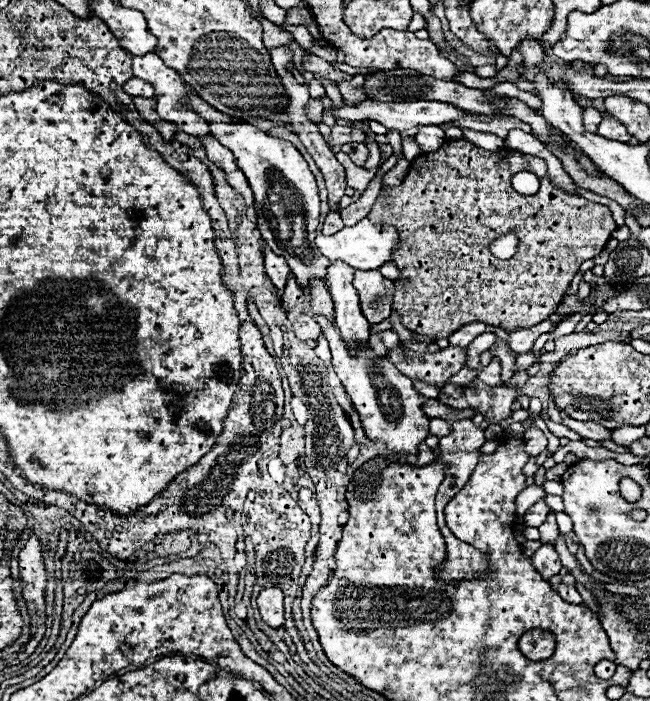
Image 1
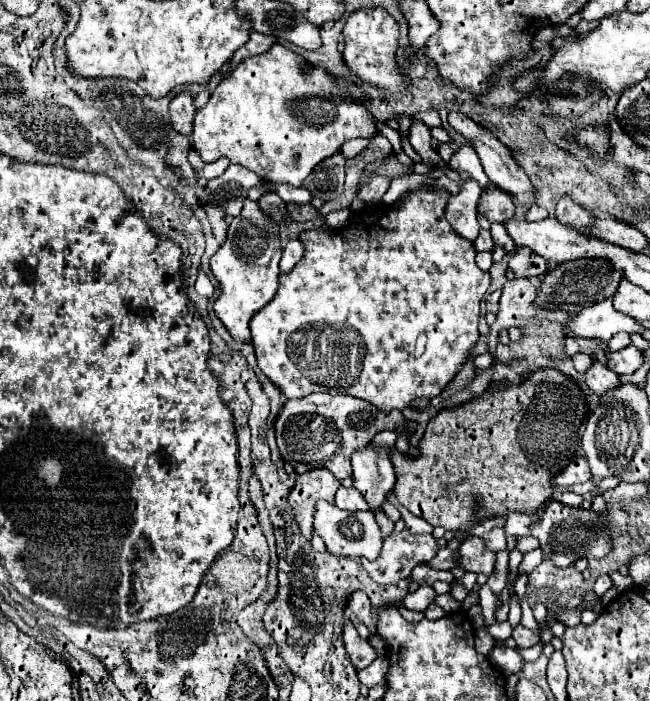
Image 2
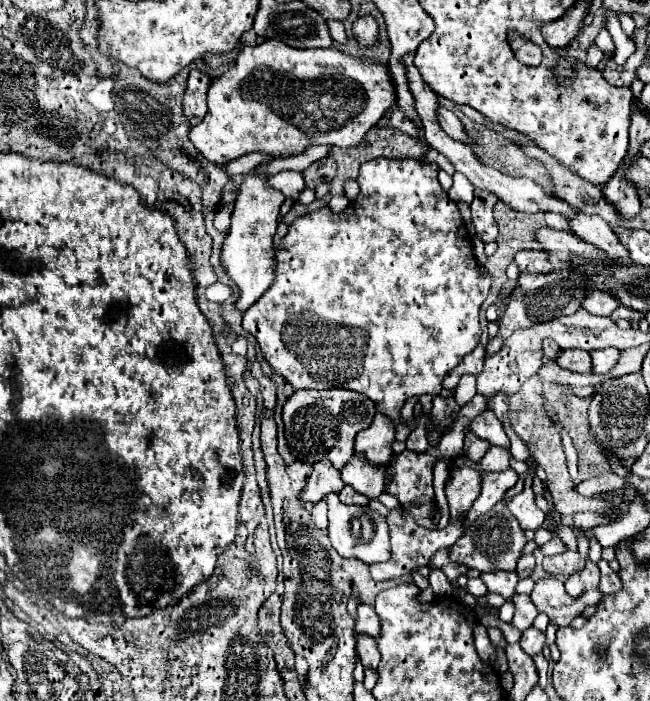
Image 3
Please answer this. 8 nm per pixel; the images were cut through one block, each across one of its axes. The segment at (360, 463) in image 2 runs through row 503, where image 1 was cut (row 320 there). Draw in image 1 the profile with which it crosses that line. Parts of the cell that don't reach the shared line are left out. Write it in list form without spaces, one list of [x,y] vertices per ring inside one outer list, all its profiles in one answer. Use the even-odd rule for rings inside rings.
[[[356,270],[354,288],[360,296],[362,314],[370,324],[380,324],[392,314],[392,280],[384,278],[378,270]]]

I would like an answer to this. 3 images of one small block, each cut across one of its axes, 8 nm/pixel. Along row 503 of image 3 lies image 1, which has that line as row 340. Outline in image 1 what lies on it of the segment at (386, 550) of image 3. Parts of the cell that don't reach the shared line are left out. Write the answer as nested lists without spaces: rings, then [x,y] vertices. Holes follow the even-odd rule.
[[[318,318],[318,322],[332,350],[334,372],[352,398],[354,410],[360,414],[366,436],[374,442],[384,442],[392,454],[416,454],[418,446],[428,438],[428,416],[422,412],[422,404],[428,398],[418,394],[412,386],[412,380],[398,372],[388,358],[378,358],[370,348],[356,348],[352,356],[346,350],[338,328],[326,318]]]

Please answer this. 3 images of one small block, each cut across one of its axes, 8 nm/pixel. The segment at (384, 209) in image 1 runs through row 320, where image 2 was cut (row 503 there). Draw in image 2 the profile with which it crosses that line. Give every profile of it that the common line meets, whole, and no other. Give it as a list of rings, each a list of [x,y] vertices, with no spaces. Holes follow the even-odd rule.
[[[538,370],[516,386],[488,388],[484,394],[458,408],[438,412],[418,444],[422,450],[418,458],[406,458],[398,450],[392,450],[392,464],[396,470],[394,492],[400,504],[414,516],[454,532],[464,532],[488,516],[506,516],[510,512],[534,514],[552,496],[552,478],[576,456],[584,416],[582,390],[572,378],[558,370]]]

